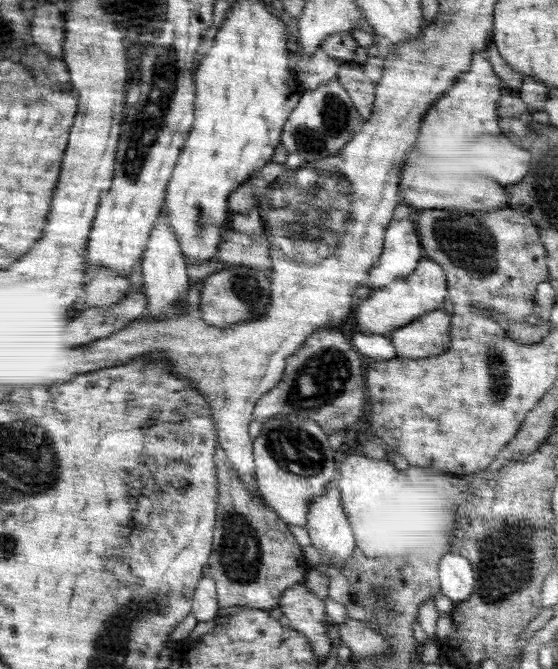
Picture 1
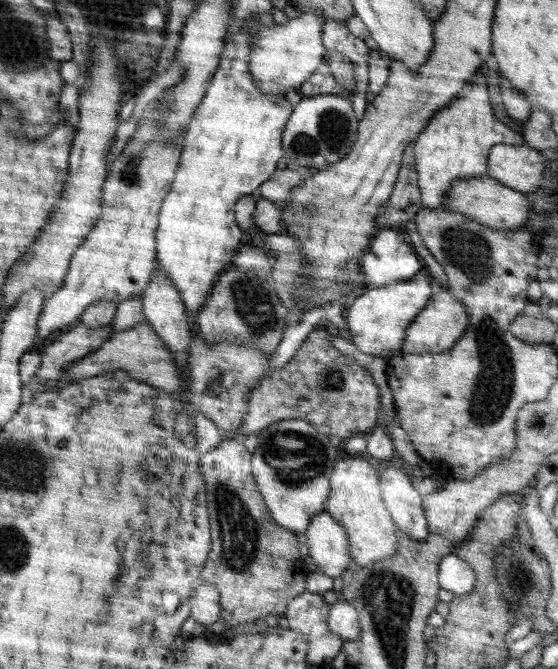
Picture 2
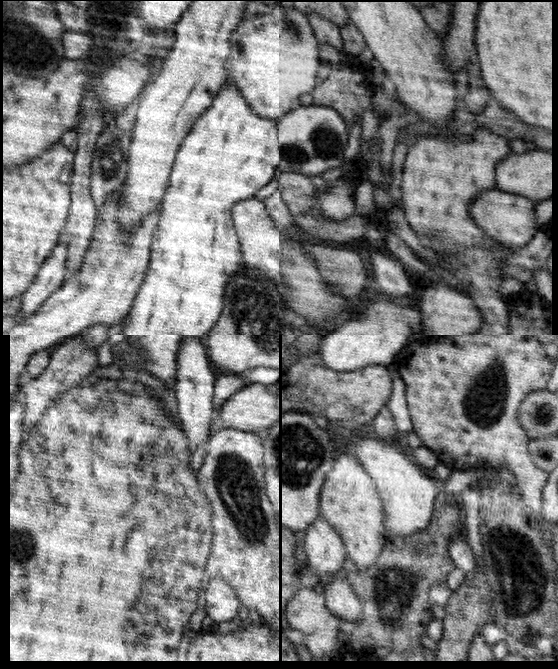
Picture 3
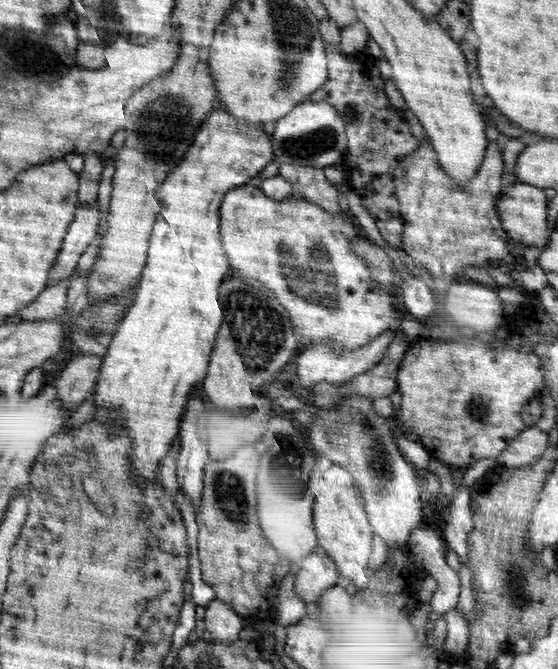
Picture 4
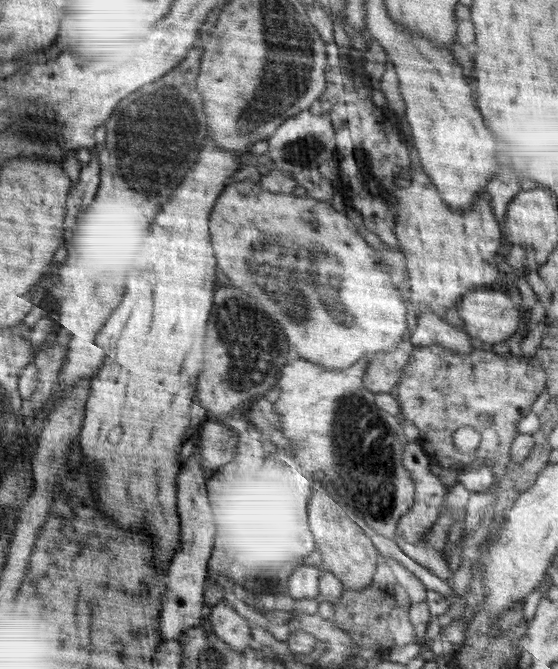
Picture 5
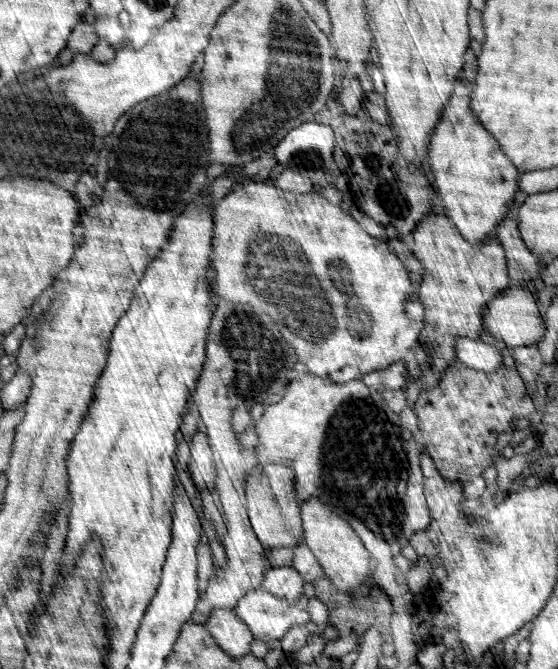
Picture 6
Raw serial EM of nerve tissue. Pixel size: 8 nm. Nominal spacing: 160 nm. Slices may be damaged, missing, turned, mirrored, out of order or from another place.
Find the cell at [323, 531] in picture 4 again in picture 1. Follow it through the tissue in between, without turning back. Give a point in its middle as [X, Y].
[368, 489]

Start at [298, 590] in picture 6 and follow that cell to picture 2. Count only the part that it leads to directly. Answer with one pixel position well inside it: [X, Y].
[327, 541]

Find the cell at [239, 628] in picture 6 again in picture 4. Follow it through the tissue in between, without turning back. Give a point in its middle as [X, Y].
[221, 620]

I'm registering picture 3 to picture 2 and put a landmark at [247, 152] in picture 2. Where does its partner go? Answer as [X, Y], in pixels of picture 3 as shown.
[249, 152]

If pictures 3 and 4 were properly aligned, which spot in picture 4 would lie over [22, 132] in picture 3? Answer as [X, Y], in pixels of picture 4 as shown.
[24, 139]

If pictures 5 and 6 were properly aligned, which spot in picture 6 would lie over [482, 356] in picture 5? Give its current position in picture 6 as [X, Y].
[489, 361]

